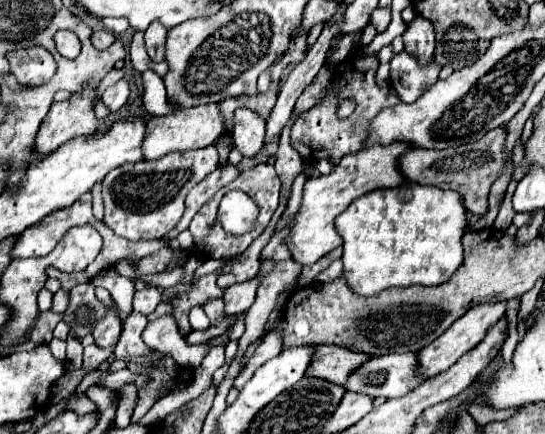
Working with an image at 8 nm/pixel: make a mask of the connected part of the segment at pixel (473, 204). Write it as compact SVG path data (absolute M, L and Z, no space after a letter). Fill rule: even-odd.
M502 126L490 130L484 138L472 144L462 144L448 150L408 150L400 158L400 168L406 180L418 184L434 184L444 190L456 190L464 198L466 210L482 216L488 210L488 190L494 180L502 174L508 162L508 152L504 148L506 130Z

